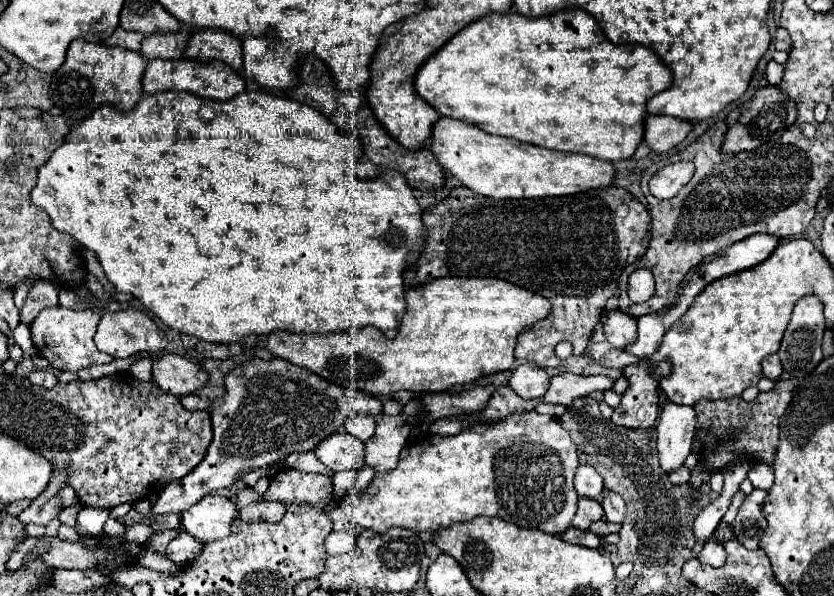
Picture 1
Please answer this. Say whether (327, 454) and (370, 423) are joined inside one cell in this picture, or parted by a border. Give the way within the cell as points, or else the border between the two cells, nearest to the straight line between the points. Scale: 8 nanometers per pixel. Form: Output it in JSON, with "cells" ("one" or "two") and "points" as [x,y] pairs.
{"cells":"two","points":[[343,431],[345,433],[350,434],[350,436],[360,439],[360,442],[366,444]]}

